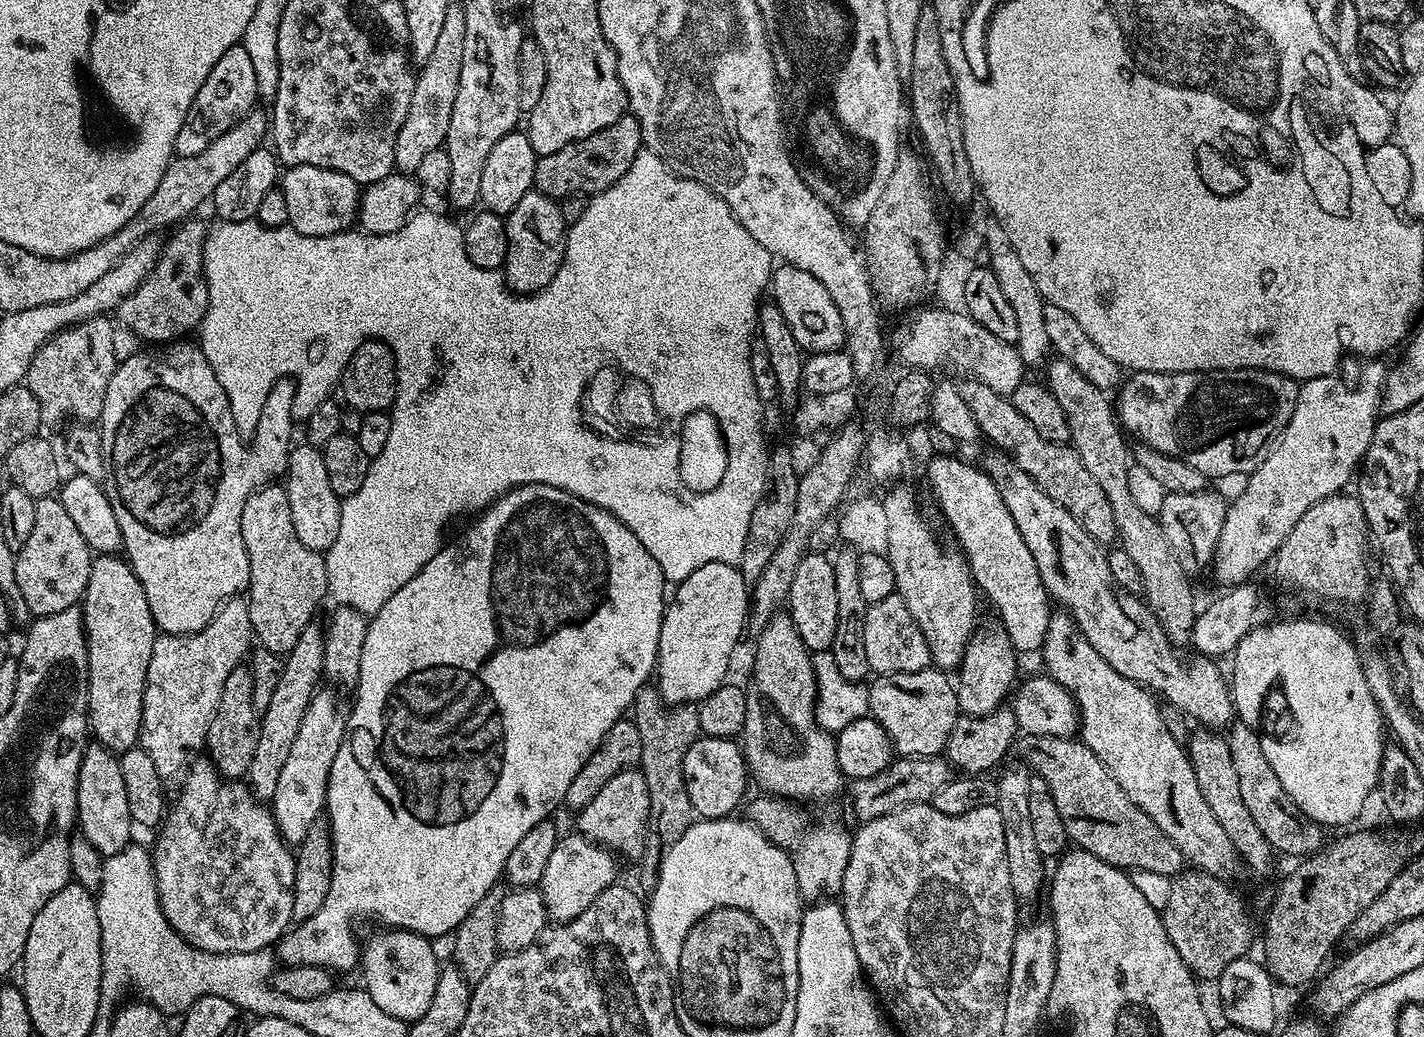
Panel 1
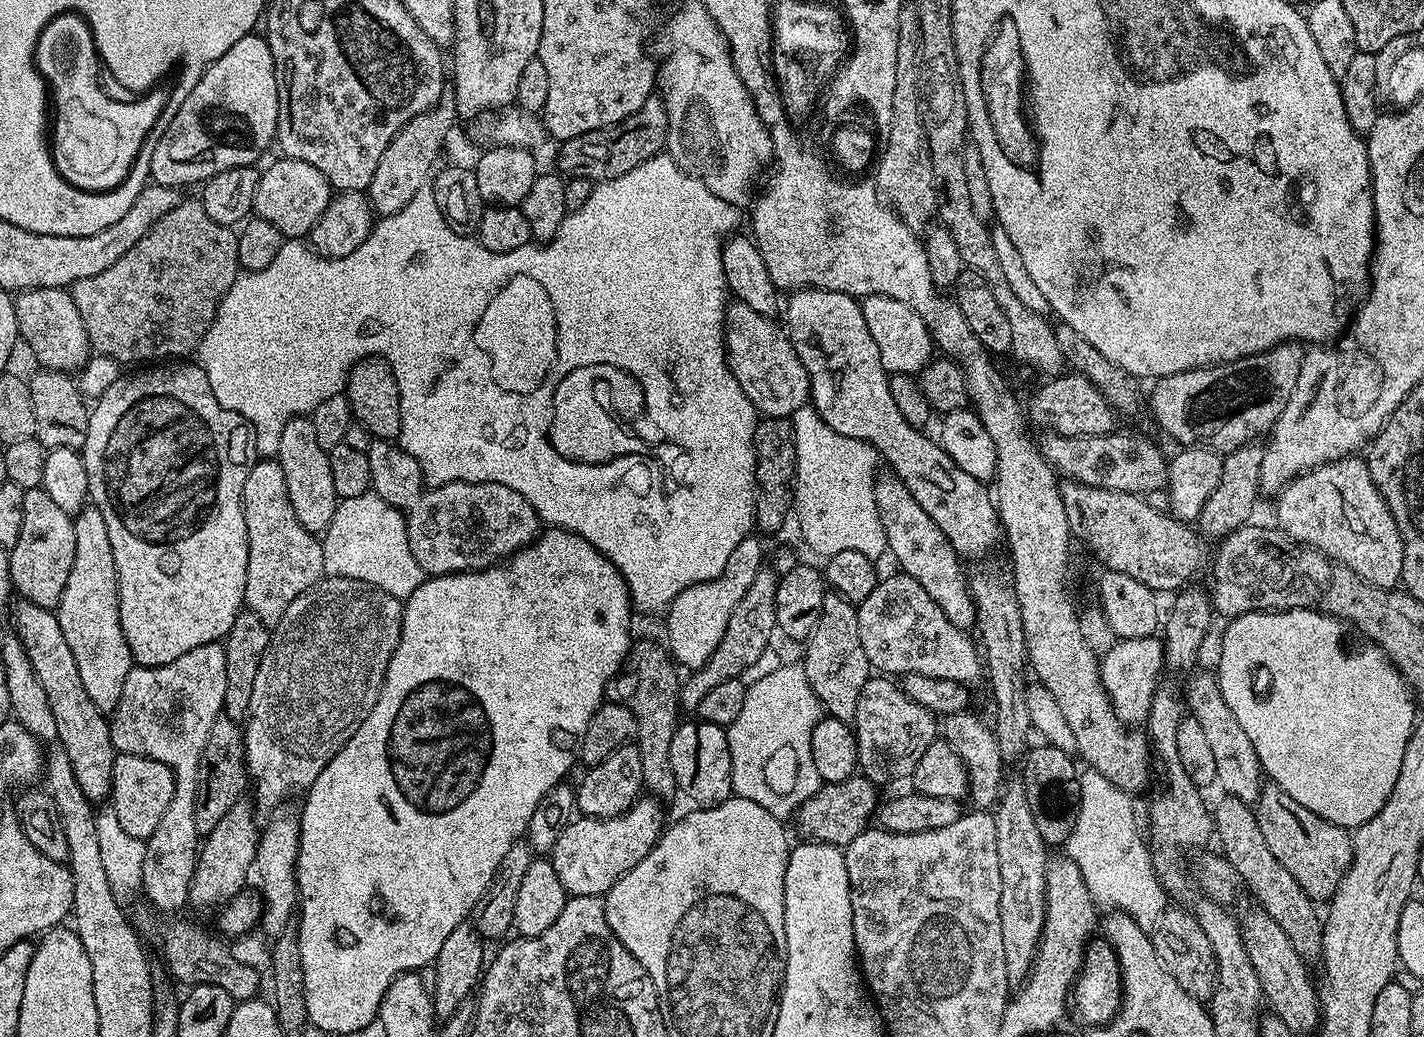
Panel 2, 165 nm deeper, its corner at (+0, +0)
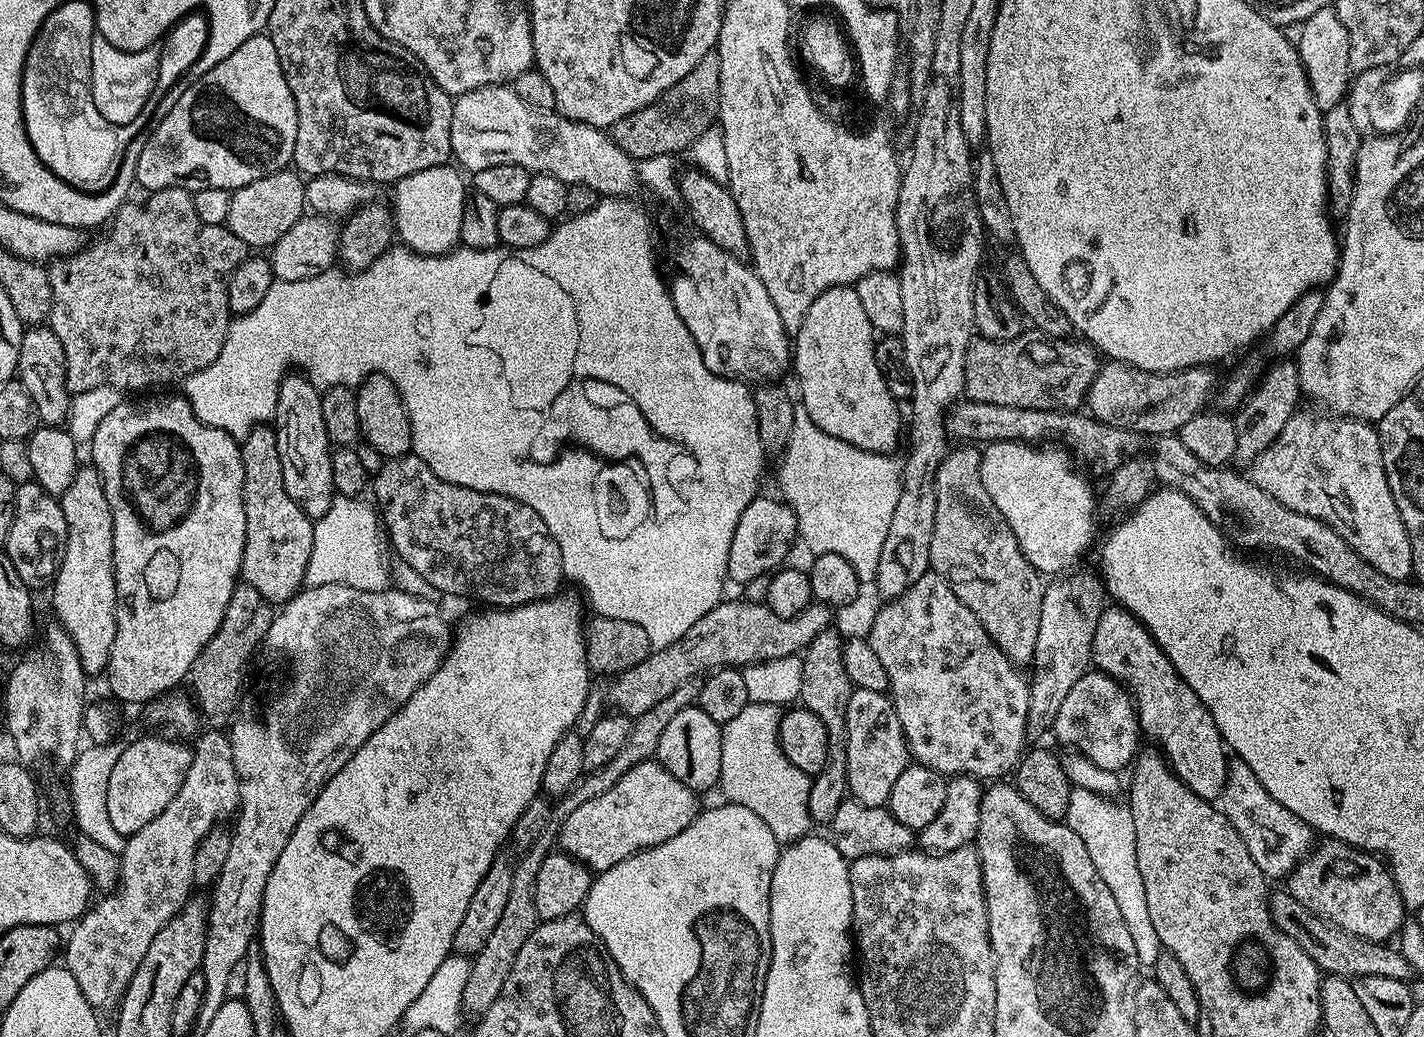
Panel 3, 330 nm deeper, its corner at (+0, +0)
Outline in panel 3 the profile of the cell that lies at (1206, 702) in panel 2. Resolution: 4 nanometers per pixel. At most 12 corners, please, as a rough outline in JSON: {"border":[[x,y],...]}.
{"border":[[1239,758],[1218,804],[1266,878],[1291,876],[1314,829]]}

